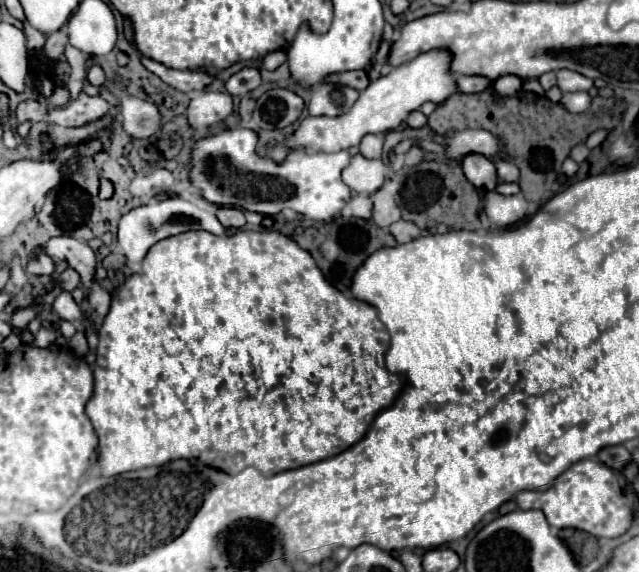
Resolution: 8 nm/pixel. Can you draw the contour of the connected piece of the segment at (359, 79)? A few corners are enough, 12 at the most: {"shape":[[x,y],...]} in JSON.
{"shape":[[365,70],[331,74],[325,82],[337,82],[357,90],[369,84]]}

